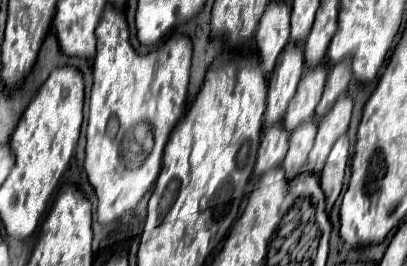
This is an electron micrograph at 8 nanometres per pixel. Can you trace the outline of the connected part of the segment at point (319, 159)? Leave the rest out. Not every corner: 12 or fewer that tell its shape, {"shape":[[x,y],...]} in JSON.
{"shape":[[342,94],[320,120],[308,168],[320,174],[334,142],[348,132],[352,98]]}

